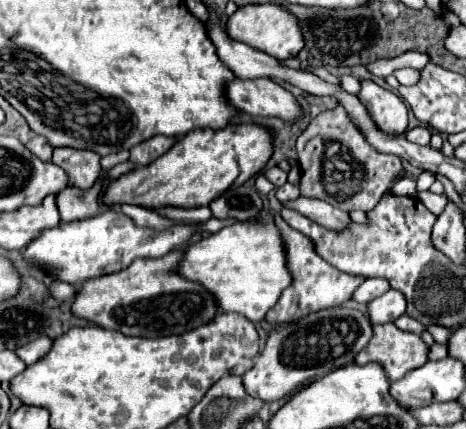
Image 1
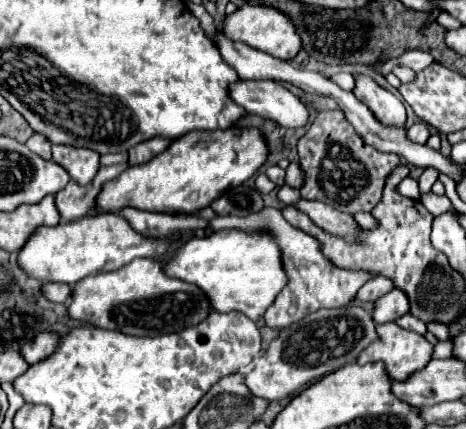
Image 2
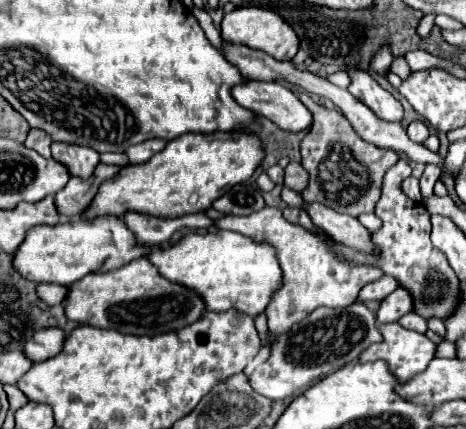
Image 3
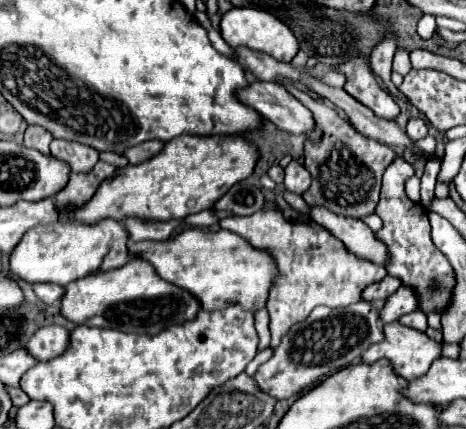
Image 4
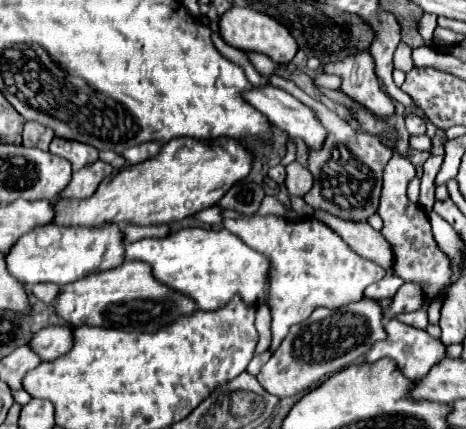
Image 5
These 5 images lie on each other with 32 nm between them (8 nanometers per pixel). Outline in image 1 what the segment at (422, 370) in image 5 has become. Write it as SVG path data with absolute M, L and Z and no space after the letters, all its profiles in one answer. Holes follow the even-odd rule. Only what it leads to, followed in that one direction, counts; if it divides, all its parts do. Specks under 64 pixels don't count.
M392 322L374 326L374 332L376 336L356 356L356 364L378 362L384 366L386 376L394 382L428 362L430 346L418 334L404 332Z

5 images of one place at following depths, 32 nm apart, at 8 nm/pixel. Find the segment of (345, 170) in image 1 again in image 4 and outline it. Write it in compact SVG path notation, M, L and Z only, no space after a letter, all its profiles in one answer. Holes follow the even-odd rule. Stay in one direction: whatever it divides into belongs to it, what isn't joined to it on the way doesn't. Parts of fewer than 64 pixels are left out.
M284 80L278 84L284 84L288 92L292 92L304 106L308 106L314 114L316 124L320 124L324 136L320 144L306 142L304 144L304 156L306 156L306 168L312 174L312 186L302 196L308 206L322 206L332 210L338 216L348 218L366 218L374 214L378 198L380 198L380 186L382 186L382 172L384 168L396 158L396 152L376 140L370 140L366 136L360 136L352 128L352 124L336 114L336 110L330 110L320 100L310 98L306 92L298 90L292 82Z

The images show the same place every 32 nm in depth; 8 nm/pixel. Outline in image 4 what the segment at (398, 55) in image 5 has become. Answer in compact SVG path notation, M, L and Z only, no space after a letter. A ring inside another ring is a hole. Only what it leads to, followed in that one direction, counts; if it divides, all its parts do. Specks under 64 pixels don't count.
M398 48L396 54L394 54L394 70L400 72L400 74L408 74L412 70L412 64L410 64L410 52L406 48Z

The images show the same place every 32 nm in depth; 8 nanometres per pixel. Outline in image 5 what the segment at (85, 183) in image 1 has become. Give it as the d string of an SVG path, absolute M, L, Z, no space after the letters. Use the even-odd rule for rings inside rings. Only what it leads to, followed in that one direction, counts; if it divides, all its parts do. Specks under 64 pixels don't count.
M56 136L50 144L50 152L56 154L56 156L62 156L66 160L72 162L72 168L78 170L78 168L84 168L86 164L98 160L98 150L88 146L88 144L82 144L82 142L76 142L76 140L68 140L68 138L60 138Z

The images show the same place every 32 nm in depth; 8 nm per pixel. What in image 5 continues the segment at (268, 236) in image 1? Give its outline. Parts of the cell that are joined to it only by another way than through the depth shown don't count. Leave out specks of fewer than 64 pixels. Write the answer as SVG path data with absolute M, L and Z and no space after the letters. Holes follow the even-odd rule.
M180 228L164 238L142 238L126 244L124 260L142 260L150 264L154 280L188 296L200 310L218 310L228 304L234 294L240 294L248 304L264 304L268 260L228 230Z

